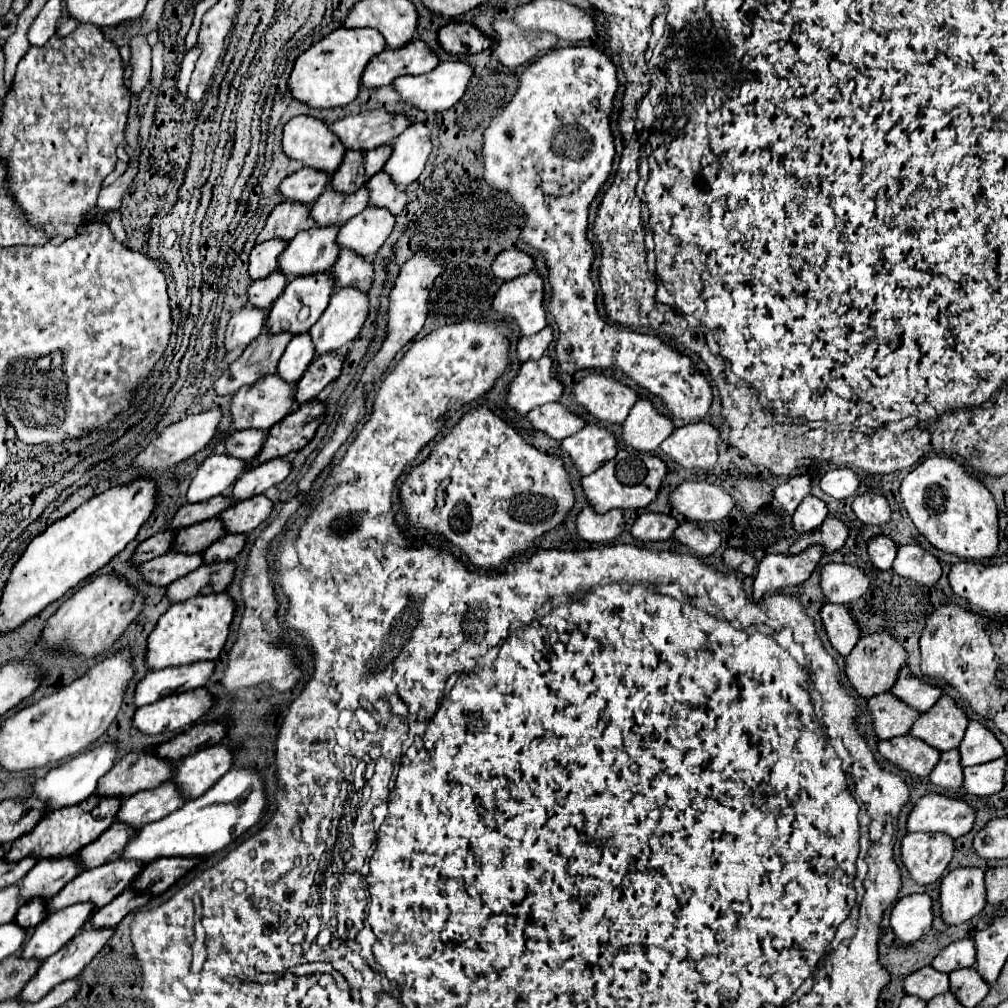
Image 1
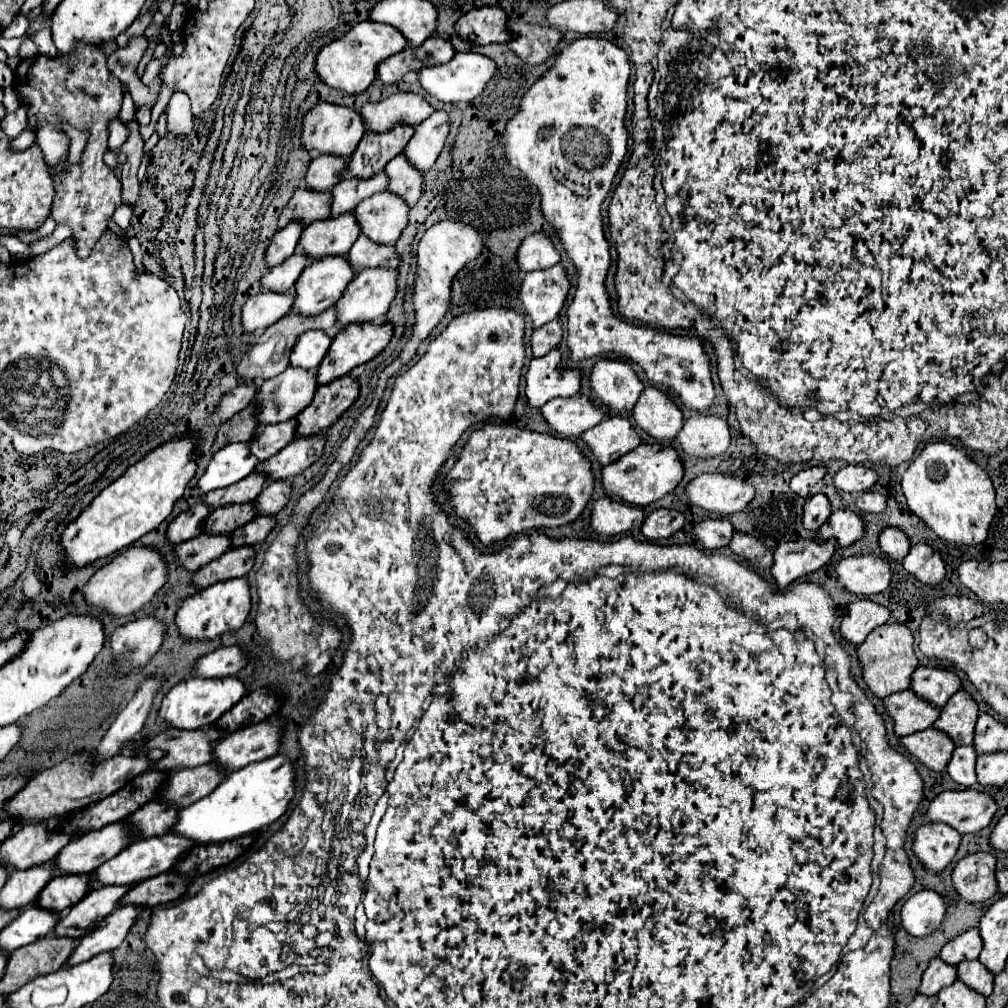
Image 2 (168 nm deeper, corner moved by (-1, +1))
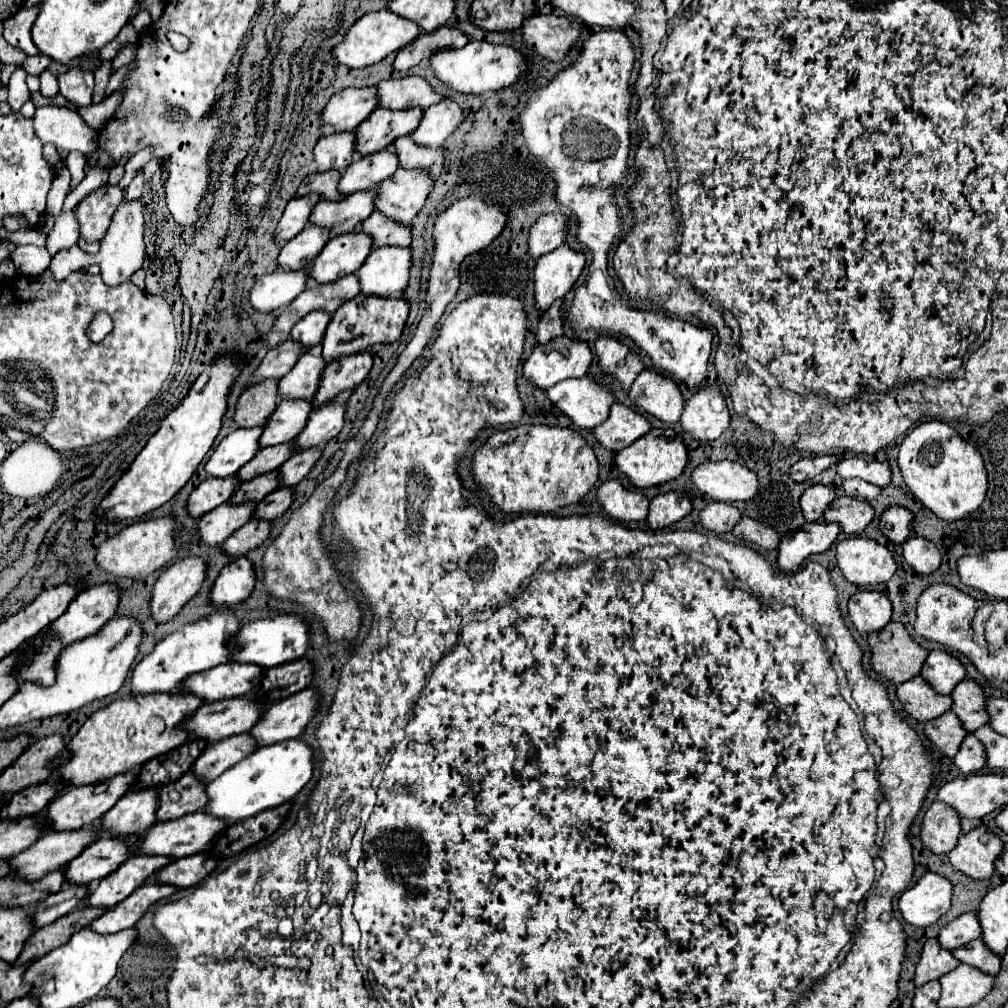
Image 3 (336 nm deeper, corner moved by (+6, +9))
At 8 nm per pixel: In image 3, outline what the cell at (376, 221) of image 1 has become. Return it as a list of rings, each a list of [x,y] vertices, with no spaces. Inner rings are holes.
[[[397,169],[393,177],[387,177],[373,187],[377,193],[375,209],[401,225],[411,225],[431,187],[433,179],[427,173]]]

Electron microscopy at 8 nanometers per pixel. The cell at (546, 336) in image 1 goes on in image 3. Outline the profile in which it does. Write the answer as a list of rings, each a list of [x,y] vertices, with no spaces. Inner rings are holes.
[[[561,299],[555,301],[555,303],[551,305],[551,309],[541,315],[539,325],[537,325],[537,333],[535,333],[535,339],[537,339],[539,345],[545,345],[545,343],[549,343],[551,339],[563,335],[563,321],[561,321],[559,309],[561,309]]]

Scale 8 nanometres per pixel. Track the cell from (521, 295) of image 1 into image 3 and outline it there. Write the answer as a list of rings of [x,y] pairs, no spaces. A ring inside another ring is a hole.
[[[567,245],[557,247],[549,255],[541,255],[535,265],[533,299],[537,309],[547,311],[555,299],[565,297],[581,275],[583,265],[585,257]]]

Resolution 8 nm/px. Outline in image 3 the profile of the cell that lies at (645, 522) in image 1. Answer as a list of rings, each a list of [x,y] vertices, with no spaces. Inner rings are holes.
[[[669,491],[663,495],[657,495],[651,503],[649,503],[649,515],[647,515],[647,523],[651,529],[663,529],[679,519],[683,519],[685,515],[691,513],[691,501],[677,491]]]

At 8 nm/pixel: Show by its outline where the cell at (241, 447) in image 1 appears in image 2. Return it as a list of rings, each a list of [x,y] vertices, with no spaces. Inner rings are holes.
[[[296,419],[282,421],[276,425],[260,425],[254,441],[250,443],[250,451],[256,457],[260,457],[260,461],[266,461],[276,451],[284,449],[294,437],[296,437]]]

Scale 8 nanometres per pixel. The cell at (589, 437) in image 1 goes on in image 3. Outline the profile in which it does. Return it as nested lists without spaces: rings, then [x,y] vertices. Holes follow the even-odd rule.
[[[613,403],[607,421],[597,425],[593,429],[593,435],[605,449],[619,451],[629,447],[639,437],[643,437],[649,429],[651,425],[643,415],[635,413],[633,409],[621,403]]]

